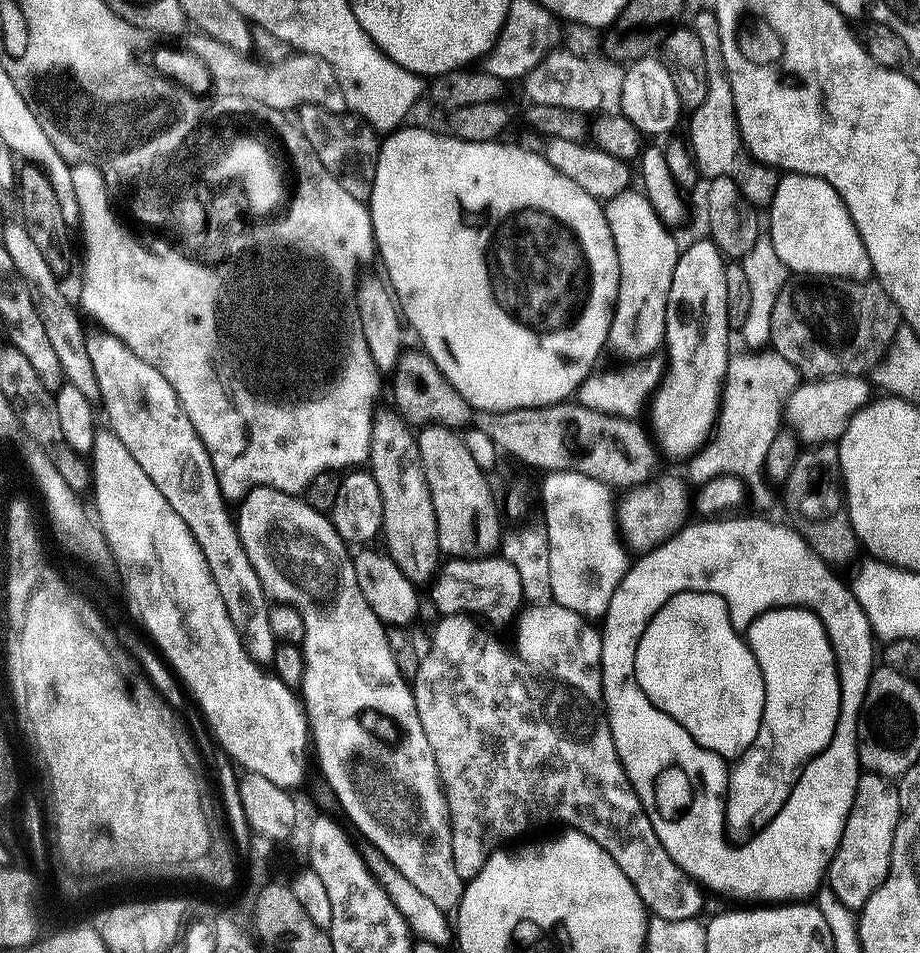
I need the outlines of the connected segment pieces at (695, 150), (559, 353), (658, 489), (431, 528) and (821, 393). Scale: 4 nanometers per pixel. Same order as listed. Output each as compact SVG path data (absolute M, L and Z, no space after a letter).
M723 67L711 72L712 69L706 76L707 96L691 113L688 142L695 167L699 173L701 171L704 177L709 179L720 176L734 177L740 185L740 191L755 207L767 207L776 193L779 173L769 165L755 164L747 159L744 161L736 156L736 152L741 151L742 141L736 125L736 106L732 102L732 86Z
M401 127L399 130L383 137L382 143L378 148L378 159L374 164L374 179L370 184L370 215L372 217L372 232L376 236L378 260L384 263L384 268L388 271L388 280L392 283L393 290L396 291L394 300L402 313L403 319L410 328L412 326L413 330L420 335L420 340L424 343L421 344L423 351L427 352L428 357L435 362L440 373L454 386L454 390L458 390L461 398L467 404L472 405L473 409L483 410L488 414L508 414L504 412L512 412L515 408L524 408L520 410L547 408L549 404L567 401L575 393L576 389L580 387L580 383L597 367L596 359L599 358L600 351L602 353L605 351L608 343L608 328L612 325L612 310L616 302L618 269L616 267L615 255L612 253L612 235L604 217L601 201L597 200L595 196L586 194L586 190L582 190L582 186L570 182L570 178L566 178L558 170L554 170L554 166L550 166L550 162L546 162L539 151L527 152L526 149L519 148L516 144L500 144L501 142L496 140L491 140L490 142L466 142L451 134L439 136L438 133L431 132L428 128L408 127Z
M657 475L638 488L627 489L623 493L624 505L619 505L618 531L627 547L651 550L672 539L681 528L689 523L689 485L679 476Z
M391 407L382 408L372 422L370 471L385 500L383 547L405 574L417 578L423 574L424 568L416 557L416 548L433 547L436 520L432 517L432 503L428 497L428 487L424 484L418 453L415 447L410 446L410 436L408 440L409 425L402 422Z
M834 376L831 378L812 378L801 383L789 396L782 413L787 427L801 441L809 440L816 444L819 440L839 441L846 430L850 418L859 408L869 403L868 388L870 384L864 376Z

